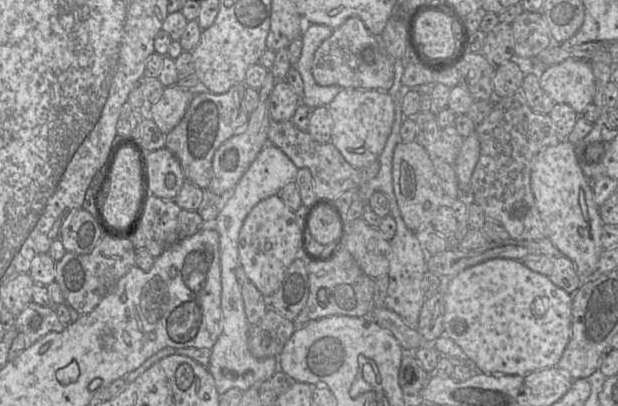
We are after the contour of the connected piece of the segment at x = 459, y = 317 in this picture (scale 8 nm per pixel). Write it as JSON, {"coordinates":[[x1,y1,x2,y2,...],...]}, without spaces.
{"coordinates":[[496,258,470,267,458,275,446,280,445,314,443,318,445,336,453,340,470,358,479,372,490,375,523,375,533,371,555,367,559,362,571,337,572,295,557,287,549,277,527,268,520,260]]}

